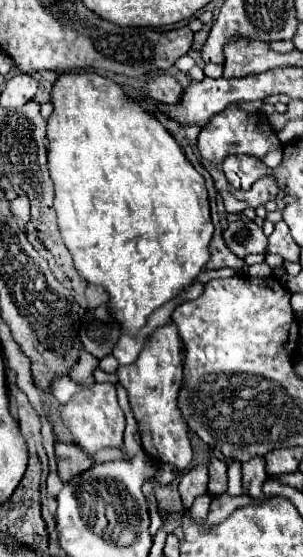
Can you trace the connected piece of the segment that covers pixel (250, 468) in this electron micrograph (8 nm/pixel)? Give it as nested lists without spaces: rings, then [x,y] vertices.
[[[254,457],[252,461],[246,461],[242,465],[242,489],[244,495],[250,495],[252,499],[264,499],[266,495],[262,493],[262,483],[268,479],[266,469],[264,469],[264,459]]]

